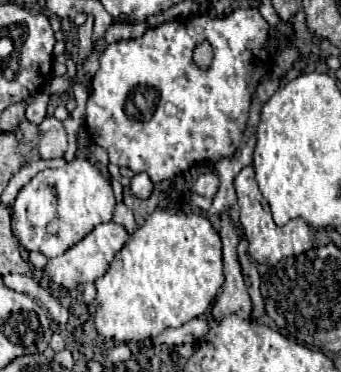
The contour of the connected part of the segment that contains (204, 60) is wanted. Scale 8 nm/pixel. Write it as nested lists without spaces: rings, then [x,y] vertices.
[[[203,42],[195,48],[193,52],[193,58],[195,58],[195,64],[201,66],[201,68],[207,68],[211,64],[211,44],[209,42]]]

